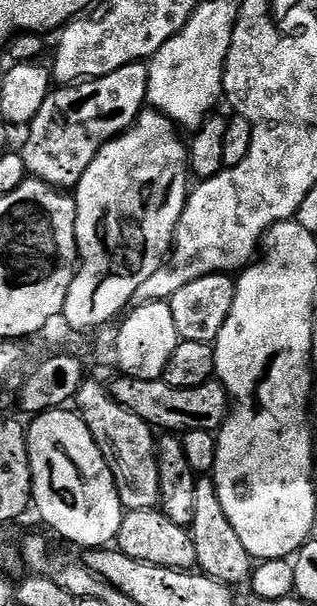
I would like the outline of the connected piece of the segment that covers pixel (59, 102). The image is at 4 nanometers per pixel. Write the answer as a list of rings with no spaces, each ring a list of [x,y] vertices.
[[[144,64],[119,67],[111,75],[94,77],[76,85],[54,88],[39,115],[27,126],[25,146],[19,149],[26,174],[54,189],[76,190],[83,171],[107,141],[132,127],[147,105],[148,68]]]

